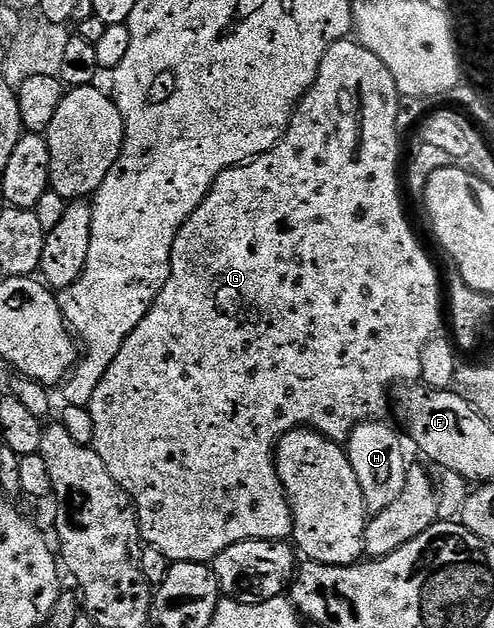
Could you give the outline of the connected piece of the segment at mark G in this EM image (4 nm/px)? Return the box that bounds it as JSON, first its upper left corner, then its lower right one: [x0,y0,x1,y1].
[87,40,442,564]

